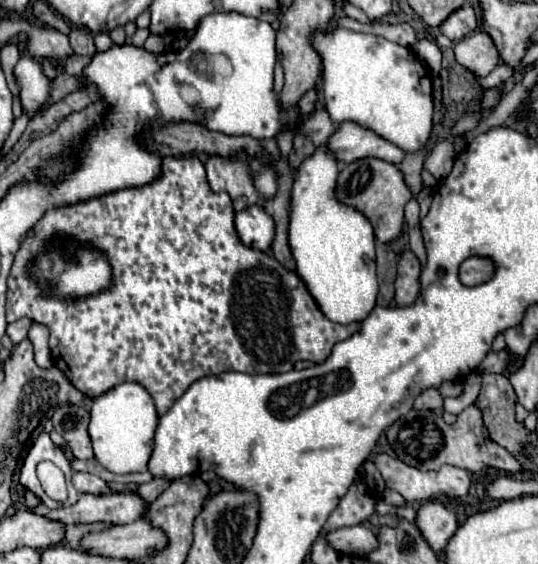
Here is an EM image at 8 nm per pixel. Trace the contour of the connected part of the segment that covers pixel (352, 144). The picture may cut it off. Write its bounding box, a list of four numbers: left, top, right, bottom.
[328,121,406,165]

